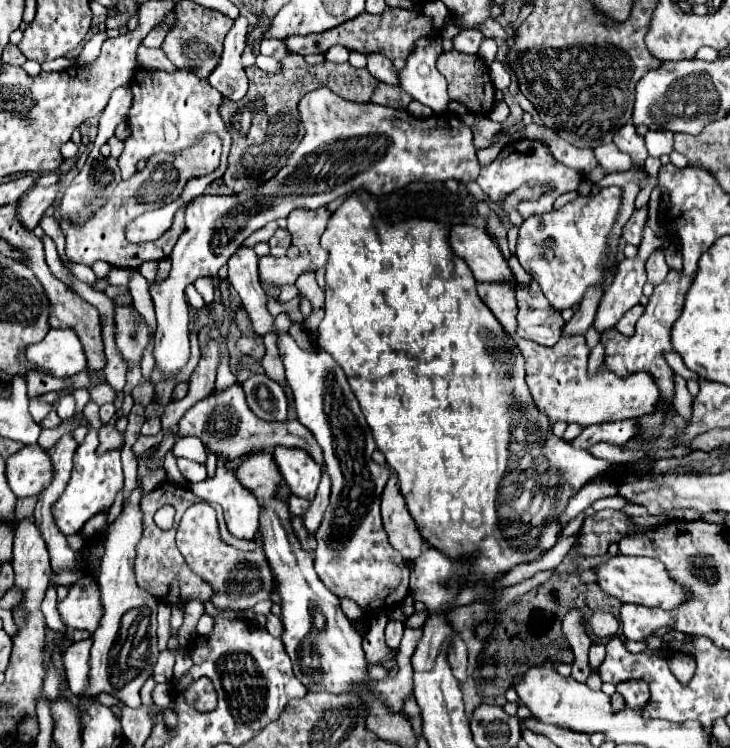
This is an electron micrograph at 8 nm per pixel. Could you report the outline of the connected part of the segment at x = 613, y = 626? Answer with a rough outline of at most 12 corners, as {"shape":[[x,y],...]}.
{"shape":[[594,612],[585,624],[589,636],[611,638],[619,622],[607,612]]}

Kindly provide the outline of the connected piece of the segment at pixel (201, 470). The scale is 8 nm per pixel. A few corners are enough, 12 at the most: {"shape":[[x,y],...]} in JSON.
{"shape":[[179,458],[177,466],[187,482],[203,482],[205,466]]}

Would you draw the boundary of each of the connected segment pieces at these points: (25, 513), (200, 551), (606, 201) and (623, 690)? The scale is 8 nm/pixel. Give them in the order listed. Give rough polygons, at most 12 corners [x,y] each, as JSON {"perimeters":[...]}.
{"perimeters":[[[37,497],[18,498],[17,519],[32,517]],[[207,502],[187,508],[177,546],[215,590],[219,610],[249,610],[273,592],[261,544],[219,538]],[[609,186],[521,224],[517,258],[555,310],[605,270],[621,192]],[[645,680],[617,684],[627,708],[641,708],[649,700]]]}

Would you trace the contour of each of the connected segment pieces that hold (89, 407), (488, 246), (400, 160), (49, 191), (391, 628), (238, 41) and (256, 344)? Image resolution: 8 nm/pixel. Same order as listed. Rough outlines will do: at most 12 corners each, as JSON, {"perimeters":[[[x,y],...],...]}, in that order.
{"perimeters":[[[89,400],[83,409],[90,427],[103,426],[99,417],[100,407]],[[453,226],[449,244],[479,282],[515,282],[485,228]],[[303,96],[281,176],[201,196],[151,283],[155,364],[189,360],[185,288],[297,206],[475,182],[455,114]],[[35,186],[21,202],[21,220],[33,230],[59,198],[59,186]],[[393,620],[385,628],[385,642],[399,648],[403,624]],[[237,18],[209,82],[237,102],[249,80],[241,64],[245,18]],[[243,336],[241,354],[261,360],[265,346],[261,336]]]}

